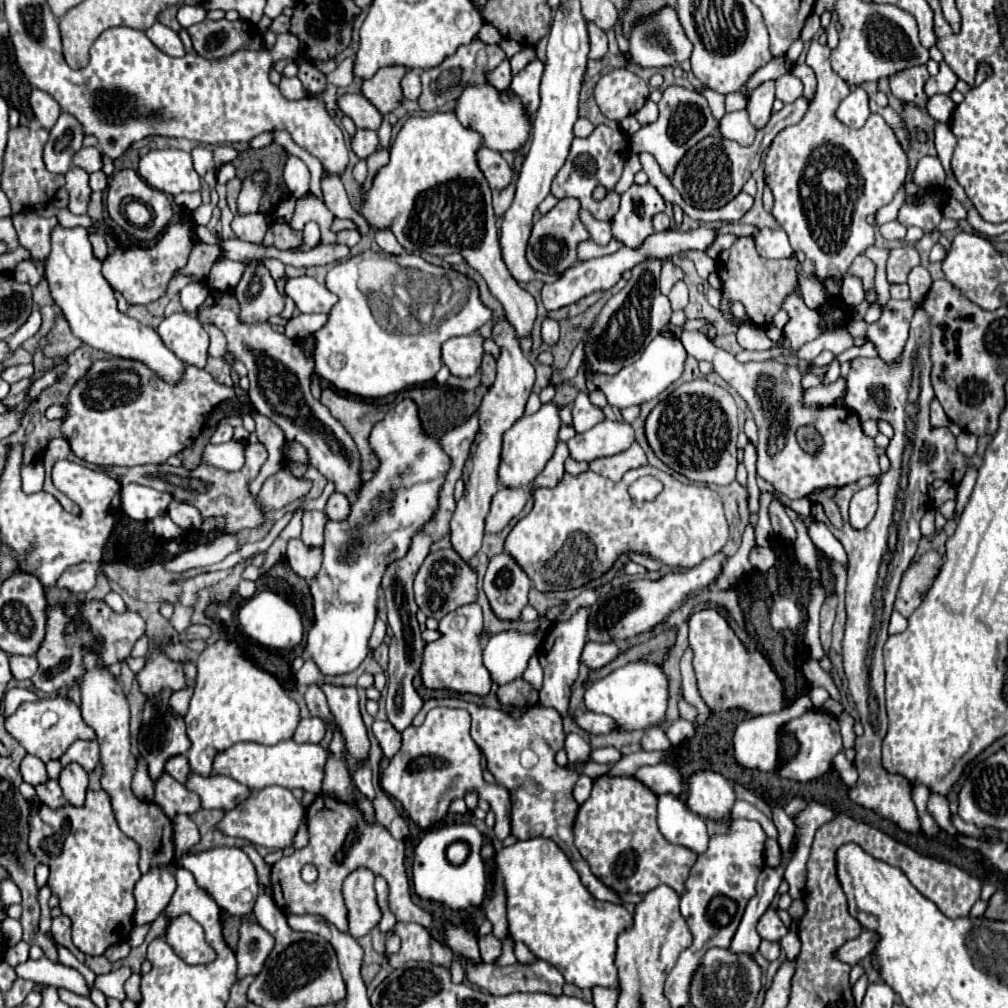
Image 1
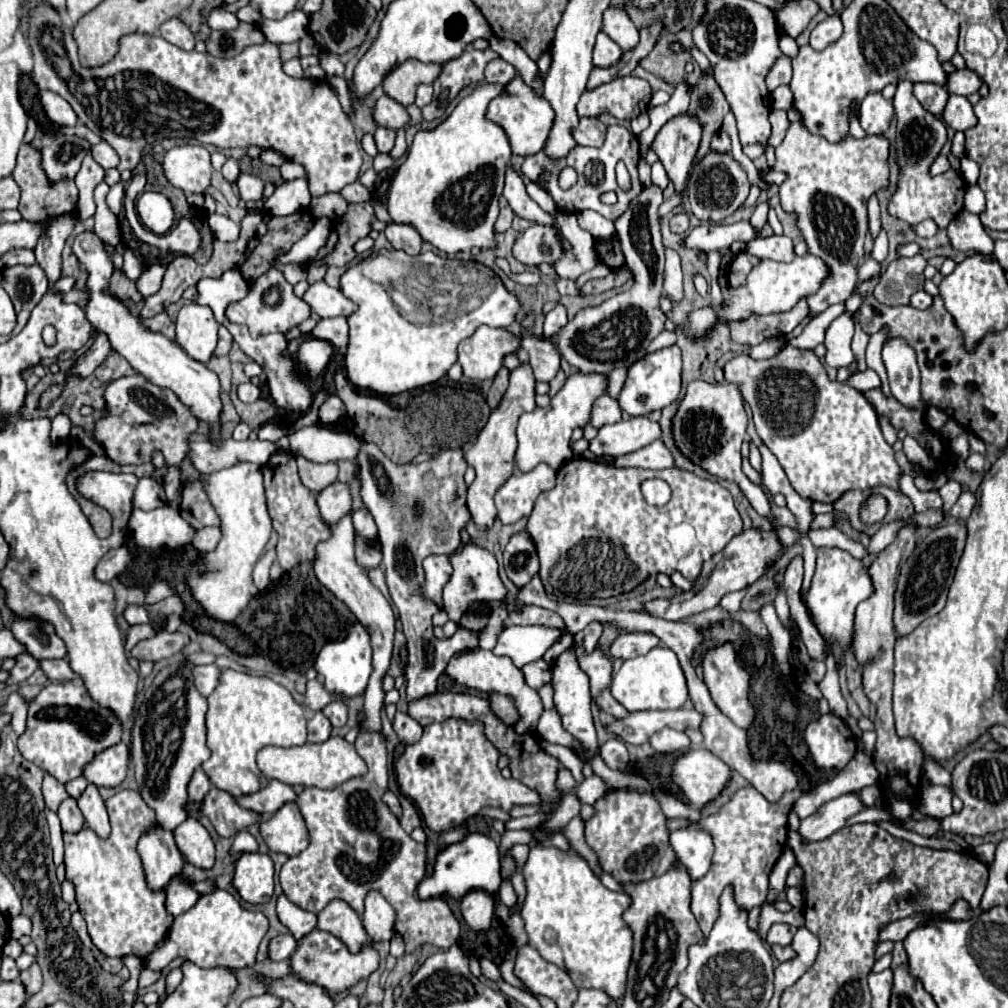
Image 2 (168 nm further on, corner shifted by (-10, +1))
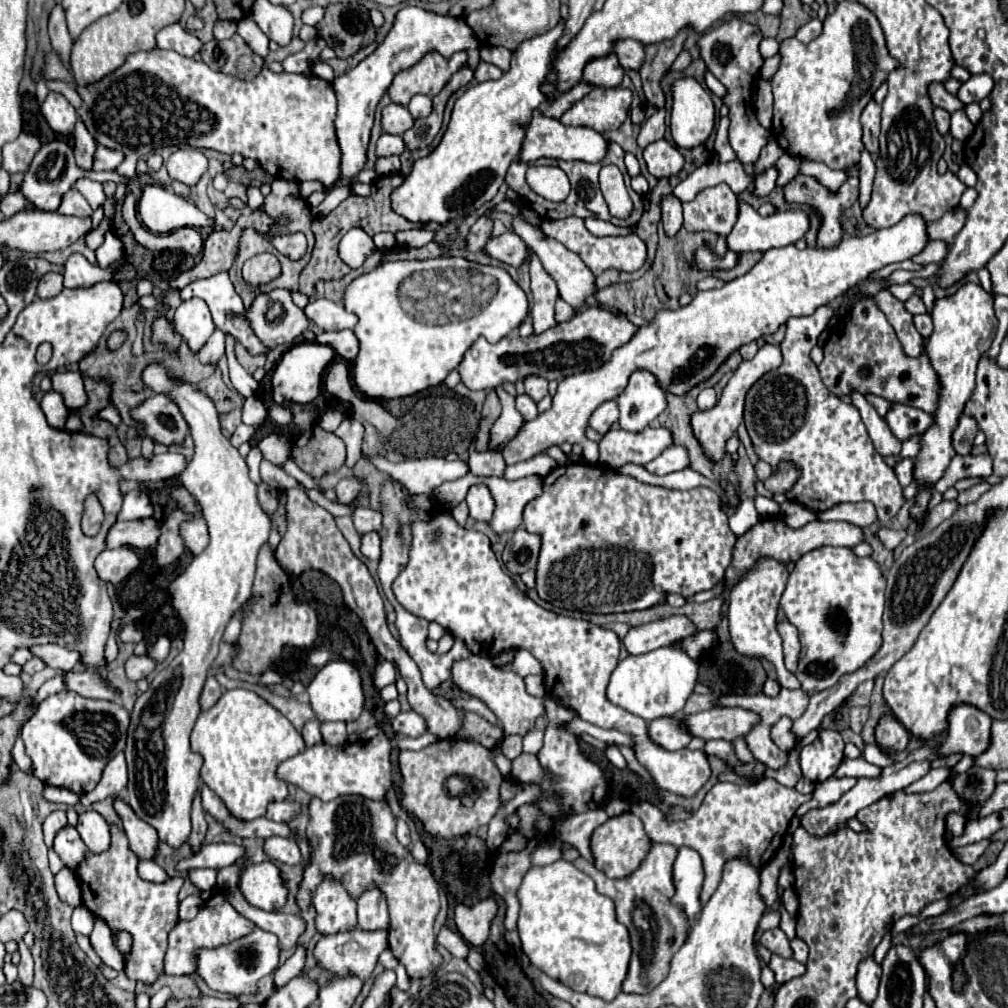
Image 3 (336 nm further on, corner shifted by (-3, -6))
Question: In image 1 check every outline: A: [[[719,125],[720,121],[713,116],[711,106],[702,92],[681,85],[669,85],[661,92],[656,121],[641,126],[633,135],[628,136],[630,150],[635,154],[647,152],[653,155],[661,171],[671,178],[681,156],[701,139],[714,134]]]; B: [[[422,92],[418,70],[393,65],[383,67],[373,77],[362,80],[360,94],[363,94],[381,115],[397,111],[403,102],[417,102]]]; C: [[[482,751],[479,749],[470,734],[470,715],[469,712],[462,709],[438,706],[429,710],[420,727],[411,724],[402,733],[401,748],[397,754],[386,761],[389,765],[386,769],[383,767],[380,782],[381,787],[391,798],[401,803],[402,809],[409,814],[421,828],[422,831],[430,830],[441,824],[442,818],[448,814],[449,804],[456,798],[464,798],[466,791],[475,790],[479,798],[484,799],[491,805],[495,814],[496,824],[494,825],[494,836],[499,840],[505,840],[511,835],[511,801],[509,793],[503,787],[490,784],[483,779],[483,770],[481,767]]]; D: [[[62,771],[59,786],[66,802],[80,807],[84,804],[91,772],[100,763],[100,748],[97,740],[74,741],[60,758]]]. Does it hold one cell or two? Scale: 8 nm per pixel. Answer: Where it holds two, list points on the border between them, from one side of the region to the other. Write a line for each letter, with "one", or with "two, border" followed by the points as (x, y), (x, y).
A: one
B: two, border (407, 69), (399, 81), (404, 100)
C: one
D: two, border (62, 766), (66, 762), (73, 761), (77, 762), (87, 772)

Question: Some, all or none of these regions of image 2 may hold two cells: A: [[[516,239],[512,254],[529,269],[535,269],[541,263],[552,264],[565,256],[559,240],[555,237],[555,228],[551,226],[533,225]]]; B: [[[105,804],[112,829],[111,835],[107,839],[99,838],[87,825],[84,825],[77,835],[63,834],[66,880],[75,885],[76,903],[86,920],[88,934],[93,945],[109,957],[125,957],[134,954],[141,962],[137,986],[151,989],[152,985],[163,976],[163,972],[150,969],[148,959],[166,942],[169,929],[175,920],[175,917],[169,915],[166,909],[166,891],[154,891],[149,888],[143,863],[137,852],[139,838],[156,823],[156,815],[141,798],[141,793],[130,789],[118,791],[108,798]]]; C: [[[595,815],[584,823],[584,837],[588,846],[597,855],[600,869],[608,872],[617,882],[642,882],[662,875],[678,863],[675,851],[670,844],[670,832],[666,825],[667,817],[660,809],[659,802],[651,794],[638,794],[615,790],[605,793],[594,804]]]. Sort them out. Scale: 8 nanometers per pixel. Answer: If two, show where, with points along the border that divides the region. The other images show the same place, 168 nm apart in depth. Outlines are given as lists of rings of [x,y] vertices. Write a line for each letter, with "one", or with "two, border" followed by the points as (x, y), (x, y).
A: one
B: one
C: one

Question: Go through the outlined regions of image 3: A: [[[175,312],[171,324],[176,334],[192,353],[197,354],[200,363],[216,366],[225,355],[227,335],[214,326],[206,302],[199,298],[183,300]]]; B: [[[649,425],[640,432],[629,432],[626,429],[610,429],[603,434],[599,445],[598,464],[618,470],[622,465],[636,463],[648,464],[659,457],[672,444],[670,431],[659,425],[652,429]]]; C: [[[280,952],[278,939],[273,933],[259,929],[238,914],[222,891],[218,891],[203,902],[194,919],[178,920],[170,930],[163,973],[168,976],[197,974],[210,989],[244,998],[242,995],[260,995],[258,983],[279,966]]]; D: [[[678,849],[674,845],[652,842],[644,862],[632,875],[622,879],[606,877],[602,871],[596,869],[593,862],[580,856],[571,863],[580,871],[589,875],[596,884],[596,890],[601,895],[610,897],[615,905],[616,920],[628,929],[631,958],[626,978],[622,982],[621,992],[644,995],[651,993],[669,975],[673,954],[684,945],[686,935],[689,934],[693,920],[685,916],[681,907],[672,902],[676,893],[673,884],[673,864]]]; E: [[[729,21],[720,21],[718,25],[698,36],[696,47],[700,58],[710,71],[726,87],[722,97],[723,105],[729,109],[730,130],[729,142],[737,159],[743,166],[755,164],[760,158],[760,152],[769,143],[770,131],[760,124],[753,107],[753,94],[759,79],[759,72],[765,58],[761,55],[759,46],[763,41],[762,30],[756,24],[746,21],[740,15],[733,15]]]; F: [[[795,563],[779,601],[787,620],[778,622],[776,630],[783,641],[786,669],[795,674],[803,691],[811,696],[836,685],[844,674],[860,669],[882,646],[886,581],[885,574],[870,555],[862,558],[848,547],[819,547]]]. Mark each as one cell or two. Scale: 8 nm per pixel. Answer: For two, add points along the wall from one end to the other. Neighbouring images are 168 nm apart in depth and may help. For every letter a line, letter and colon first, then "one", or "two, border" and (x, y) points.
A: two, border (216, 328), (206, 341), (197, 354)
B: one
C: two, border (256, 925), (249, 933), (227, 944), (215, 948), (201, 948), (195, 954), (195, 973)
D: one
E: one
F: two, border (786, 620), (795, 627), (800, 643), (795, 673)

